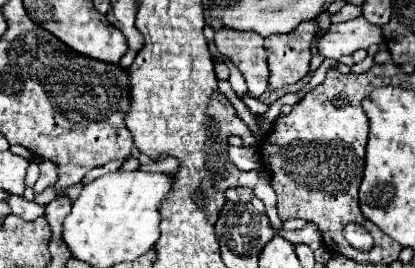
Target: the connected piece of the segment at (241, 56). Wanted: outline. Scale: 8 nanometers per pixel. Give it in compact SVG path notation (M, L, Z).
M220 27L216 31L216 47L220 53L228 55L238 71L244 75L248 85L248 95L258 99L268 87L268 63L266 63L266 49L264 39L256 33L248 31L234 31Z

